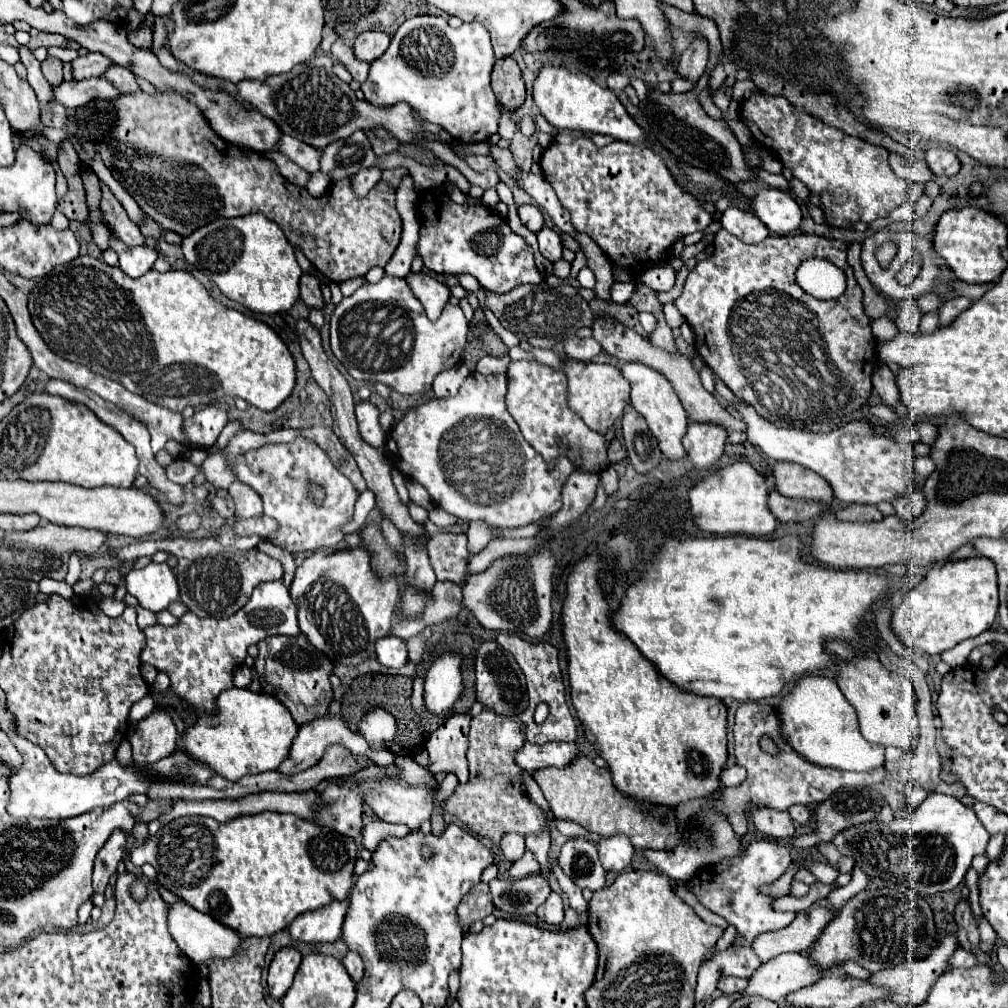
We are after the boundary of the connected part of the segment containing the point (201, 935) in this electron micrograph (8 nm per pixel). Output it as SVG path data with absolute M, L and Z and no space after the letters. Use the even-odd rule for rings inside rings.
M174 902L168 904L168 932L174 938L174 942L178 944L178 948L182 948L182 952L194 962L194 964L208 964L210 958L232 958L238 944L240 944L240 934L218 924L212 916L198 912L196 908L192 908L186 902Z

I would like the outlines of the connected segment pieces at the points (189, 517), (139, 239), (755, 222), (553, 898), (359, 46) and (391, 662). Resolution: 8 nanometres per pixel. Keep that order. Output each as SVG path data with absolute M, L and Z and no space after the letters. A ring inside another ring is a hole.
M198 512L186 514L186 516L182 516L182 518L178 520L178 528L180 528L180 532L182 532L182 534L198 530L198 528L200 528L200 524L202 524L202 516L200 516Z
M100 182L102 188L102 200L100 200L100 212L104 222L110 226L112 234L122 240L126 246L142 246L144 244L144 236L140 234L138 226L128 218L126 210L122 208L122 204L114 198L114 194L110 192L110 188Z
M730 206L728 210L724 210L720 222L724 230L746 244L758 244L770 234L770 230L752 212L742 212L742 208L738 206Z
M552 892L548 896L548 900L536 910L536 916L538 920L550 924L550 926L562 926L562 920L564 920L564 904L562 904L562 898L560 894Z
M368 30L368 32L362 32L356 38L354 52L356 52L358 60L370 64L370 62L374 62L378 56L382 56L386 52L388 44L390 44L390 34L380 32L380 30Z
M384 636L376 640L376 660L386 668L400 668L408 662L408 650L404 640L396 636Z

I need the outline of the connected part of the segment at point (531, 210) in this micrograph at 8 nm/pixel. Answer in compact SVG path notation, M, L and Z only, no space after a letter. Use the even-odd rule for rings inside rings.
M530 204L520 206L520 208L518 208L518 216L520 216L520 222L522 222L528 230L532 230L532 232L540 232L540 230L544 228L542 212L540 212L540 208L536 208L536 206L530 206Z

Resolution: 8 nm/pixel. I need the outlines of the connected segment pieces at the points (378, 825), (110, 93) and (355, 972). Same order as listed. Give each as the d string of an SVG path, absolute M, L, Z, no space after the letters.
M374 820L374 822L370 822L370 824L364 826L362 846L368 848L368 850L372 850L386 836L406 836L408 832L410 832L410 828L406 828L404 824L390 824L390 822L384 822L384 820Z
M104 76L100 78L86 78L74 82L62 82L62 86L54 88L54 98L58 104L66 108L86 106L92 100L116 100L120 96L118 88L110 84Z
M348 950L348 954L342 958L342 964L346 966L346 970L348 970L348 974L352 976L352 980L354 980L354 982L360 982L362 974L364 974L364 964L362 964L362 958L360 958L356 952Z

